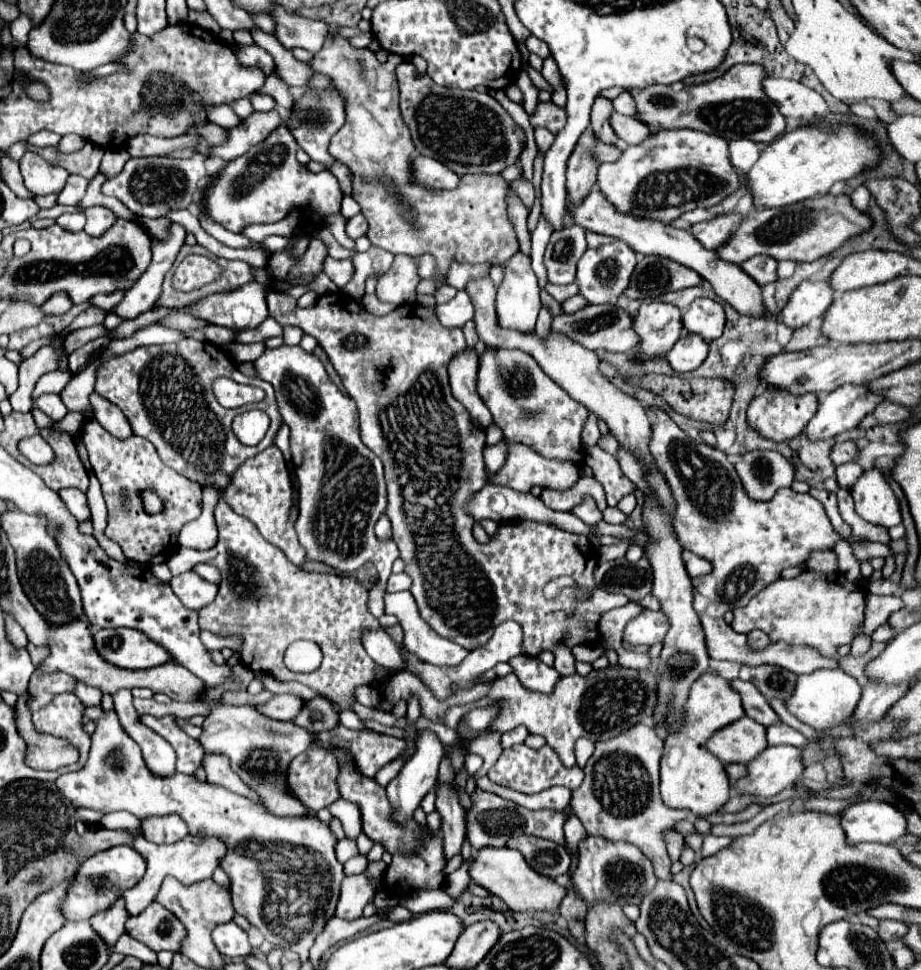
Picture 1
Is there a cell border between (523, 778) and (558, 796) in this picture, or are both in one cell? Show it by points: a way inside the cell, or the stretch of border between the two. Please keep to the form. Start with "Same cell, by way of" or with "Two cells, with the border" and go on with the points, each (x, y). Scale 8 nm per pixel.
Two cells, with the border (487, 775), (492, 782), (511, 788), (513, 791), (524, 792), (524, 794), (535, 794), (554, 786), (565, 786), (570, 788), (571, 791)

